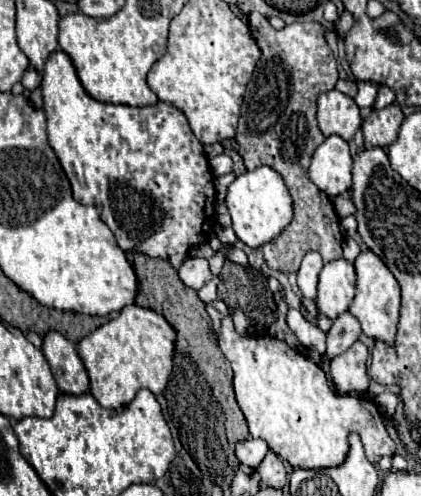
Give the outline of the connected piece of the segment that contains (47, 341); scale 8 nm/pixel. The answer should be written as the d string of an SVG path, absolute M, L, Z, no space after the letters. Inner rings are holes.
M51 331L43 337L43 355L51 365L57 387L65 395L89 393L89 377L77 347L61 333Z

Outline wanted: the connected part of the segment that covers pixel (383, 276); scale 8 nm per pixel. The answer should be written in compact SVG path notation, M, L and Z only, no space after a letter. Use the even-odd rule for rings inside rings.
M363 251L355 259L355 273L357 273L357 293L349 307L349 313L353 313L353 317L357 317L357 321L361 323L361 333L365 337L393 345L395 335L397 335L399 307L401 307L399 283L395 281L395 277L387 269L387 265L373 251Z

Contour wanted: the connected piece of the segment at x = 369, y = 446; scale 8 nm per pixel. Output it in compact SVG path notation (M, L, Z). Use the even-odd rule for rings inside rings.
M231 315L223 317L217 339L233 369L235 397L247 419L249 433L255 439L265 439L269 449L273 449L283 461L289 461L293 469L341 465L349 451L349 431L359 431L365 453L373 465L377 465L383 455L395 453L395 443L381 423L377 405L361 395L341 395L331 389L325 371L293 351L285 341L268 334L261 337L241 335L235 331Z

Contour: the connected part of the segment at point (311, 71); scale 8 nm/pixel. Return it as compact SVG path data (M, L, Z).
M257 11L249 13L247 19L263 55L257 61L251 81L247 83L235 139L247 171L269 165L281 173L293 197L291 223L279 233L277 239L263 245L267 265L275 271L291 273L299 269L301 259L309 251L319 251L323 261L341 259L343 235L339 231L339 217L329 197L307 177L311 155L317 145L325 141L315 121L317 97L335 87L337 63L323 37L325 29L319 23L293 23L275 31L269 19Z

